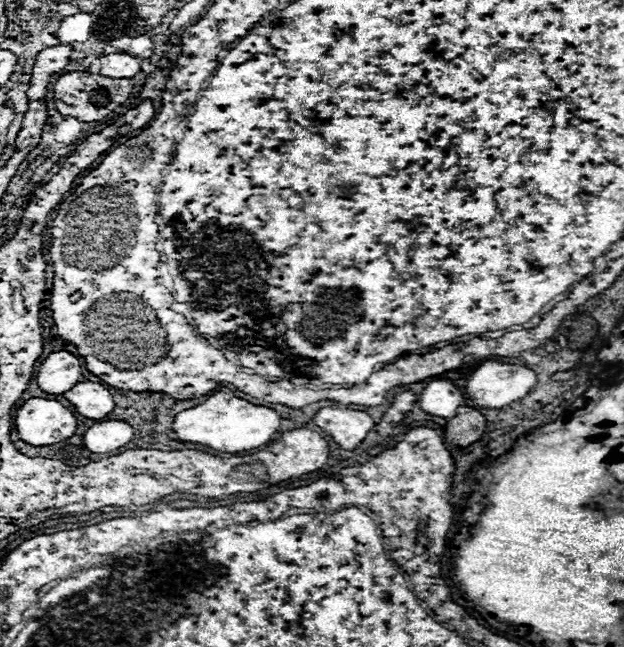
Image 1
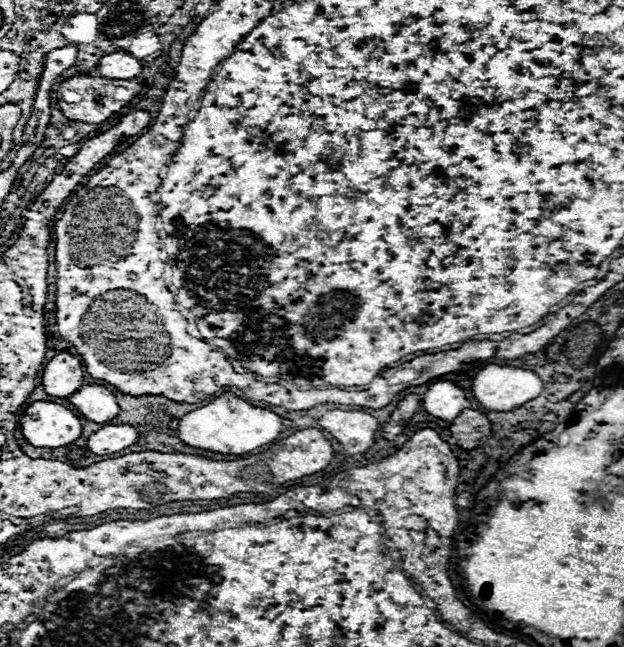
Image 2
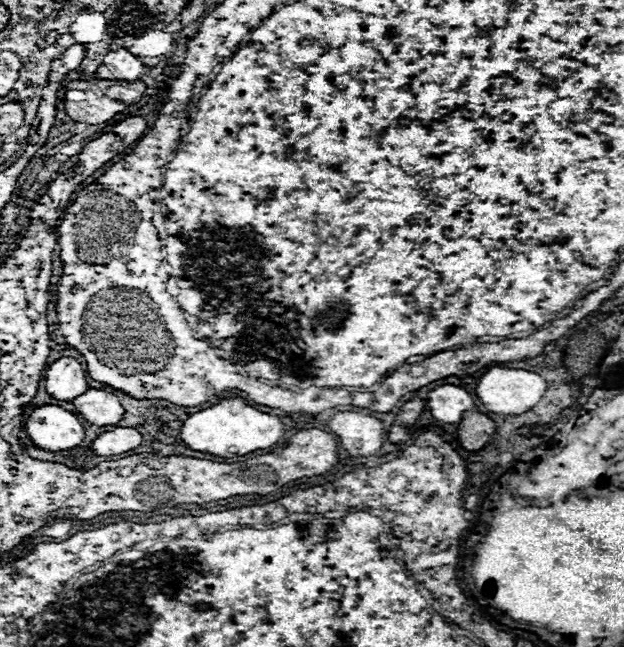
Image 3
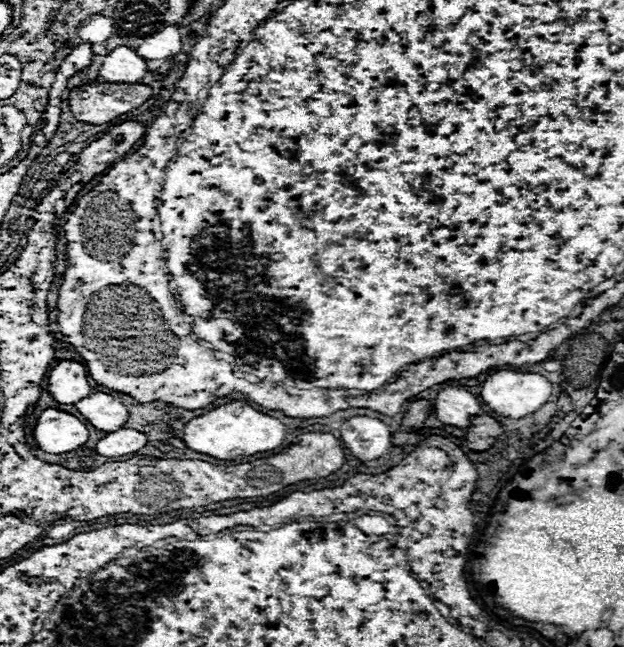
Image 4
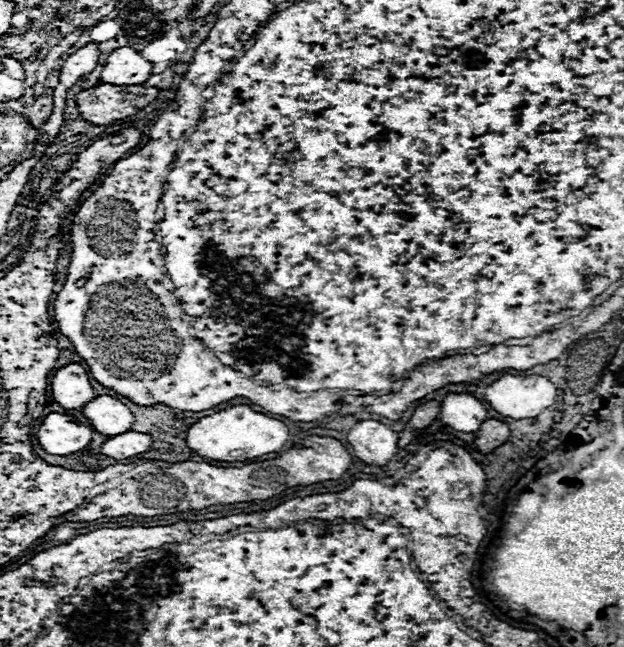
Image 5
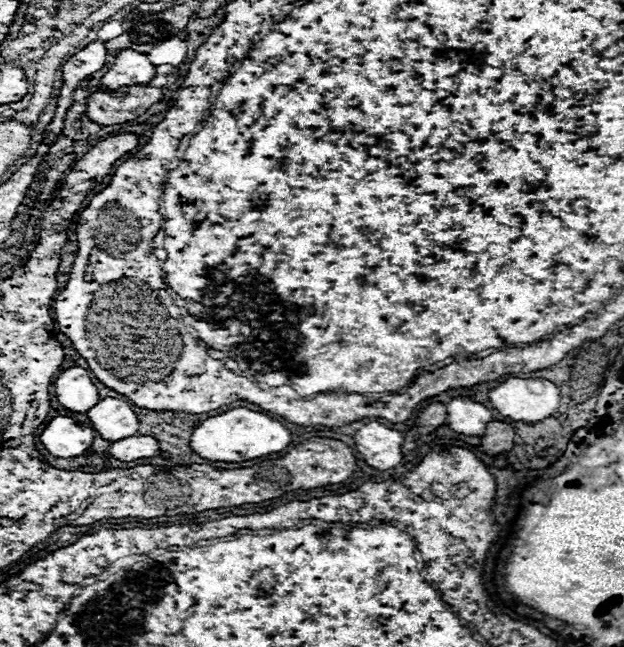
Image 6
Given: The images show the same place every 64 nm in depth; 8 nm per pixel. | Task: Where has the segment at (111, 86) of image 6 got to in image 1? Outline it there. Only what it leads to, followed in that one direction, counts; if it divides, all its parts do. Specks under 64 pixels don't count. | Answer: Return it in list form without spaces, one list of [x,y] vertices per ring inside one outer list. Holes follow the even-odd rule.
[[[114,52],[98,58],[100,74],[108,78],[132,78],[140,72],[140,60],[126,52]]]

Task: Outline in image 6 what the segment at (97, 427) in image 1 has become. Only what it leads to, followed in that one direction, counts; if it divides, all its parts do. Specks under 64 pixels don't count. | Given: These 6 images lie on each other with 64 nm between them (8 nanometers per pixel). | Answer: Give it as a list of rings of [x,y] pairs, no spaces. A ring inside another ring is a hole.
[[[130,436],[124,440],[112,442],[110,446],[110,456],[122,462],[132,462],[140,458],[158,456],[158,454],[160,454],[160,446],[158,446],[158,440],[154,440],[152,436]]]

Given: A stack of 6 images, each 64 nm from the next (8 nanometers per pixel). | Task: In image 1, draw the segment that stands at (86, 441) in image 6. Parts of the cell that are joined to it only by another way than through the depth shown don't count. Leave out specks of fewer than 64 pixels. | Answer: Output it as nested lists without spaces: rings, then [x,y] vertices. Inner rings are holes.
[[[30,398],[16,410],[14,426],[24,442],[52,446],[74,436],[78,420],[56,400]]]

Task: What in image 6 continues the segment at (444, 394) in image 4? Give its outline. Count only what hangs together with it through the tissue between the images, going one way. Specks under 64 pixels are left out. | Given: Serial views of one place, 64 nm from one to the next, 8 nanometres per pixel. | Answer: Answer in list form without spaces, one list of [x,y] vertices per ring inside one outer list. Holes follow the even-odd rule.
[[[450,400],[446,404],[448,408],[448,418],[446,424],[464,436],[484,436],[486,426],[494,422],[494,416],[490,414],[488,408],[484,408],[480,402],[472,400]]]

